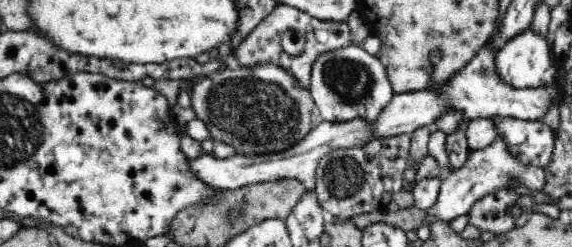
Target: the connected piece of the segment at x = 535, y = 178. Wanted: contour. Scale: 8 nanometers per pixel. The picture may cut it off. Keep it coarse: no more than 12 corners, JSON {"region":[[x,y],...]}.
{"region":[[505,136],[441,182],[429,222],[465,216],[509,182],[541,192],[545,168],[511,156]]}

